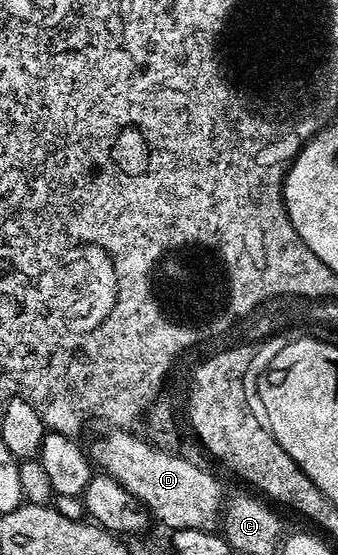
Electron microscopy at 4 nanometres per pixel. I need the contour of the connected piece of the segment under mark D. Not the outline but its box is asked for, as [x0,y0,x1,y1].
[89,427,225,530]

